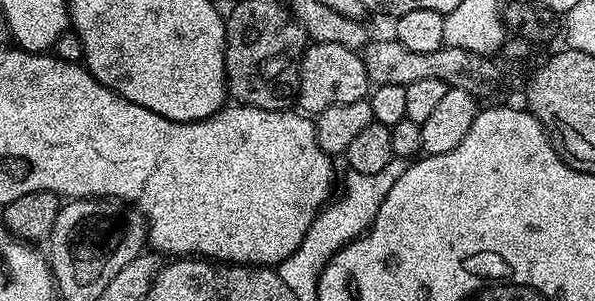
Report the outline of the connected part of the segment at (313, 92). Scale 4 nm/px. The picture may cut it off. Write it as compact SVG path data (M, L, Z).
M336 42L311 43L298 67L296 104L303 113L317 114L328 110L328 106L367 99L371 88L368 70L364 70L364 62L355 49Z

